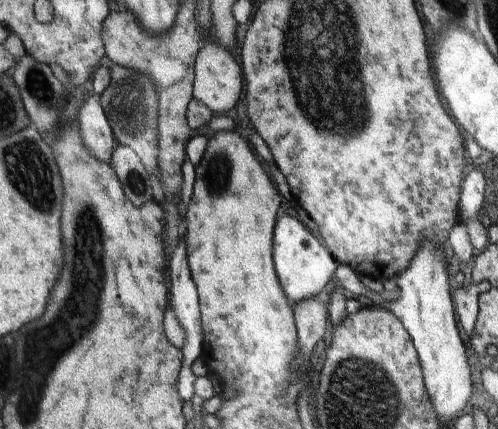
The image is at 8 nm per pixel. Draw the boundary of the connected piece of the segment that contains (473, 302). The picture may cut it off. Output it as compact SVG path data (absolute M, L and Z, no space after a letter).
M469 284L469 286L457 288L451 294L451 300L453 300L453 306L455 306L455 314L459 318L459 326L465 330L465 334L469 338L473 336L475 322L477 322L477 312L479 312L477 296L479 296L479 290L481 290L479 286Z

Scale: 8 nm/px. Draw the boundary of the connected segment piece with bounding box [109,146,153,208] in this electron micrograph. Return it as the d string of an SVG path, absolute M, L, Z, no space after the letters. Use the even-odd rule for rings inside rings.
M117 146L113 150L109 166L117 174L123 194L135 208L141 208L153 200L151 186L149 186L149 174L131 148Z

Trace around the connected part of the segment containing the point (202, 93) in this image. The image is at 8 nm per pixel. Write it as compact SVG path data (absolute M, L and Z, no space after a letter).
M209 40L205 46L197 52L195 64L195 80L193 80L193 100L199 100L203 106L207 106L211 112L227 112L231 110L241 94L241 66L233 60L231 52L221 48L219 44L211 44Z

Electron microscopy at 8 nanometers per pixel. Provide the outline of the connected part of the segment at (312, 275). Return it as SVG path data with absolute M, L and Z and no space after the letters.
M279 212L275 230L273 230L273 268L279 280L279 286L283 288L283 294L291 306L297 306L303 300L317 298L317 294L331 284L331 274L339 262L329 254L329 250L323 246L319 236L313 232L307 232L293 216L285 216Z

